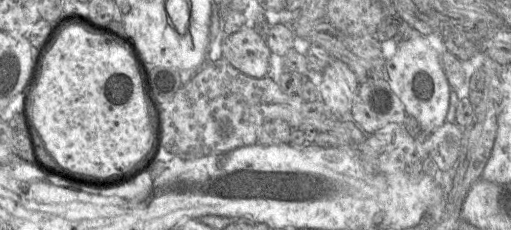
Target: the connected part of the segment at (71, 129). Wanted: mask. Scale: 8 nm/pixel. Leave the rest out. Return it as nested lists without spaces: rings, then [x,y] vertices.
[[[81,22],[66,27],[45,57],[37,87],[32,95],[32,120],[36,133],[39,134],[56,164],[83,174],[109,176],[127,171],[149,153],[153,143],[152,110],[145,97],[133,56],[112,38],[94,32]]]

